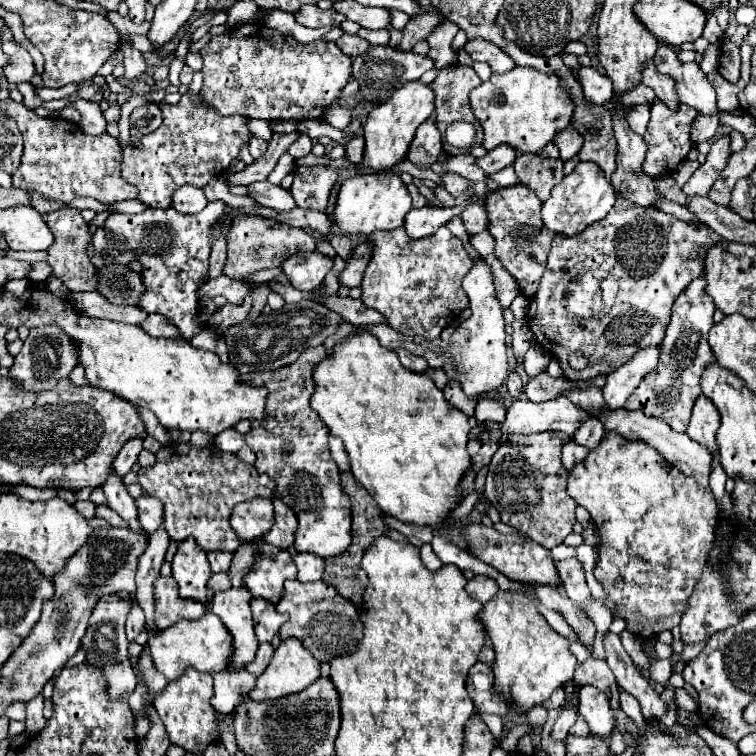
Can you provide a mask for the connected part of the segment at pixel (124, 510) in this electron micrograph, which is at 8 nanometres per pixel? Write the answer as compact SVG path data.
M110 470L110 476L106 478L104 486L102 486L104 494L106 494L106 500L108 500L108 506L118 512L128 524L130 524L130 530L134 532L144 532L140 528L140 522L138 522L138 512L136 512L136 504L134 504L134 498L128 494L124 482L120 476L116 476L114 470Z

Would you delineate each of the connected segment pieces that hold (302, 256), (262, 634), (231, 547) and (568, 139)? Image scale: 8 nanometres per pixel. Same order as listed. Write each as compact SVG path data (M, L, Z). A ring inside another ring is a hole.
M298 252L296 256L290 256L282 270L288 276L290 284L298 290L314 290L322 284L324 276L332 268L332 258L320 254L320 252Z
M264 598L252 600L252 616L254 616L254 628L258 642L270 642L272 636L280 630L280 626L288 620L288 614L280 614L272 602Z
M170 444L156 454L156 464L138 472L138 482L148 496L164 502L164 528L176 542L192 536L204 550L234 552L242 542L236 534L228 534L230 512L234 504L252 498L272 498L276 484L260 474L252 464L242 462L234 454L224 454L216 446L196 448L190 444Z
M566 126L564 130L560 130L554 136L554 144L560 150L560 158L562 160L570 160L572 156L576 156L580 152L580 148L582 148L582 136L572 126Z

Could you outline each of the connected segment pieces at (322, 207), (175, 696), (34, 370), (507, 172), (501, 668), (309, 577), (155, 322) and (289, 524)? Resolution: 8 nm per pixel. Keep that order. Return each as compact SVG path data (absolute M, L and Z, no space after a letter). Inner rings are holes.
M300 166L298 178L294 178L294 184L290 188L296 204L300 208L314 208L320 212L326 212L328 198L332 192L332 186L338 178L336 170L324 168L324 166Z
M190 668L188 672L184 672L184 676L180 676L178 680L170 682L168 688L164 688L164 692L156 698L156 712L164 722L172 744L182 746L186 752L202 754L206 746L216 742L218 720L216 710L210 704L212 694L214 694L212 676L208 672L196 672L194 668Z
M46 324L46 326L36 326L30 328L28 338L24 340L24 346L20 350L20 354L14 358L14 366L10 370L10 376L28 390L48 390L54 388L58 384L60 378L68 376L72 372L72 368L78 364L78 352L80 348L76 348L78 342L72 340L64 328L60 328L58 324ZM52 376L56 380L52 380Z
M512 166L510 168L504 168L504 170L488 176L488 178L494 180L494 182L500 182L500 184L516 184L518 182L518 176L514 174L514 168Z
M500 594L492 598L478 614L480 624L492 640L496 660L492 666L496 678L496 692L502 692L516 712L526 712L542 704L550 694L572 680L576 656L570 652L570 642L546 622L526 594Z
M296 554L294 564L298 566L298 580L300 582L318 582L324 572L324 560L312 554Z
M150 314L144 322L142 322L144 332L148 332L150 336L162 336L162 338L180 338L180 334L176 332L176 328L172 328L172 324L168 322L168 318L160 316L160 314Z
M274 500L274 512L276 512L276 522L272 530L264 536L264 540L270 542L272 546L280 546L286 550L288 546L294 544L298 518L288 504L282 504L282 500Z

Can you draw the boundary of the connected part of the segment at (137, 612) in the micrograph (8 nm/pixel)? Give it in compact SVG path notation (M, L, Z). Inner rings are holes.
M138 602L132 604L132 614L126 620L126 636L128 640L134 640L144 630L144 612Z

